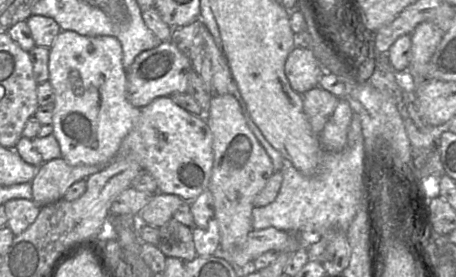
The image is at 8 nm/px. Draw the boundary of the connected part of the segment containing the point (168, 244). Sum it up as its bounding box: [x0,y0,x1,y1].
[157,217,197,261]

